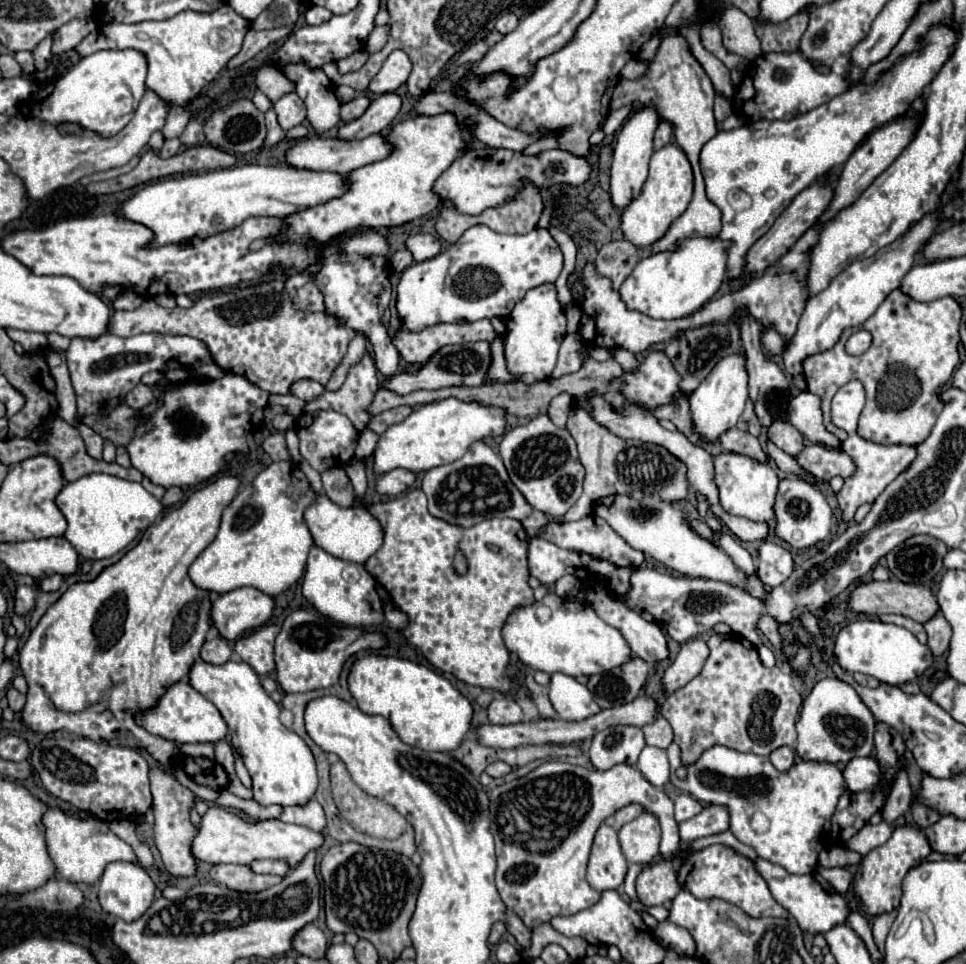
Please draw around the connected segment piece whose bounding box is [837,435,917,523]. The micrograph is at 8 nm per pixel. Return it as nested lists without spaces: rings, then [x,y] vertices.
[[[849,435],[843,443],[841,443],[841,449],[853,459],[855,463],[855,473],[851,477],[845,479],[845,485],[843,489],[837,493],[837,501],[839,501],[839,509],[843,511],[843,521],[849,523],[853,521],[853,515],[855,511],[859,509],[859,505],[863,503],[873,503],[881,493],[883,489],[897,477],[901,475],[905,469],[911,467],[911,463],[915,461],[917,457],[917,449],[911,447],[911,445],[879,445],[879,443],[873,443],[869,439],[863,439],[859,435]]]

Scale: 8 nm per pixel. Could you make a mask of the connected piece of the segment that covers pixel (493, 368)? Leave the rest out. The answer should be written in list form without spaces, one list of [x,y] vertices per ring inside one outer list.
[[[497,335],[491,341],[491,365],[489,365],[485,383],[505,383],[509,379],[511,379],[511,375],[507,373],[505,359],[503,359],[503,337]]]

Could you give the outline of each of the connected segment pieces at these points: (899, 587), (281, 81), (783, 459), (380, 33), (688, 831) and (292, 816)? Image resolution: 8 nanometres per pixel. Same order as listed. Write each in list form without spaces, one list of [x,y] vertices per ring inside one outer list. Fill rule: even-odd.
[[[871,581],[871,583],[857,585],[857,589],[851,595],[851,609],[861,611],[861,613],[873,613],[873,615],[897,613],[897,615],[905,615],[913,621],[927,623],[939,611],[939,603],[937,603],[935,595],[931,593],[931,589],[927,589],[923,585],[909,585],[909,583],[901,583],[901,581],[887,581],[887,583]]]
[[[261,65],[255,73],[255,85],[275,103],[283,93],[293,91],[293,83],[285,79],[273,65]]]
[[[767,443],[767,451],[769,451],[769,455],[775,459],[775,463],[777,463],[777,467],[779,467],[781,471],[785,471],[785,473],[797,473],[797,475],[807,477],[807,481],[813,481],[813,477],[811,477],[809,473],[805,473],[805,471],[801,471],[801,467],[797,467],[797,461],[795,461],[791,455],[787,455],[785,451],[781,451],[781,449],[775,447],[773,443]]]
[[[375,27],[373,33],[369,35],[367,43],[365,43],[365,49],[369,53],[375,53],[375,51],[379,51],[385,45],[385,39],[387,39],[387,27]]]
[[[709,805],[693,819],[679,823],[679,837],[683,843],[691,843],[699,837],[707,837],[727,829],[729,829],[729,813],[725,811],[725,807]]]
[[[311,799],[305,807],[285,807],[279,819],[285,823],[305,825],[313,831],[323,831],[327,825],[327,817],[323,813],[323,807],[315,799]]]

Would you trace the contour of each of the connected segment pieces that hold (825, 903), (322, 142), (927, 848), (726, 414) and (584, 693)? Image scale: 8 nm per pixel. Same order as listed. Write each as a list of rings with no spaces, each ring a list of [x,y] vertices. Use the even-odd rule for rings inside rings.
[[[757,859],[757,871],[761,871],[761,875],[765,875],[765,881],[769,883],[769,889],[773,893],[773,897],[777,899],[777,903],[781,903],[799,923],[799,927],[807,933],[827,933],[837,925],[847,923],[849,919],[849,905],[845,903],[845,899],[833,891],[833,887],[829,883],[825,883],[825,879],[813,871],[807,875],[793,875],[789,871],[785,871],[783,867],[777,867],[775,863],[769,863],[765,859]]]
[[[369,135],[365,139],[351,139],[351,141],[343,141],[337,137],[315,137],[315,139],[307,139],[307,141],[299,141],[295,143],[291,149],[287,149],[285,153],[285,161],[287,165],[295,167],[295,169],[305,169],[305,171],[331,171],[331,173],[339,173],[339,175],[347,175],[349,171],[363,167],[367,163],[373,163],[377,159],[383,159],[389,155],[389,143],[385,143],[383,135]]]
[[[905,825],[905,827],[897,827],[885,845],[877,847],[869,855],[865,855],[855,873],[855,879],[853,879],[853,887],[855,887],[857,897],[863,903],[863,911],[869,915],[881,915],[885,911],[899,907],[901,893],[903,893],[901,883],[903,883],[907,871],[913,869],[915,865],[923,863],[929,853],[931,853],[931,845],[929,845],[925,833],[919,827]]]
[[[729,355],[729,359],[721,359],[717,367],[709,373],[709,377],[689,395],[689,409],[693,421],[693,433],[699,435],[701,443],[715,443],[723,433],[737,425],[739,415],[743,413],[747,401],[747,371],[743,355]]]
[[[565,673],[551,675],[549,699],[559,717],[565,721],[581,721],[601,711],[599,705],[593,701],[589,689],[581,685],[575,677],[569,677]]]

